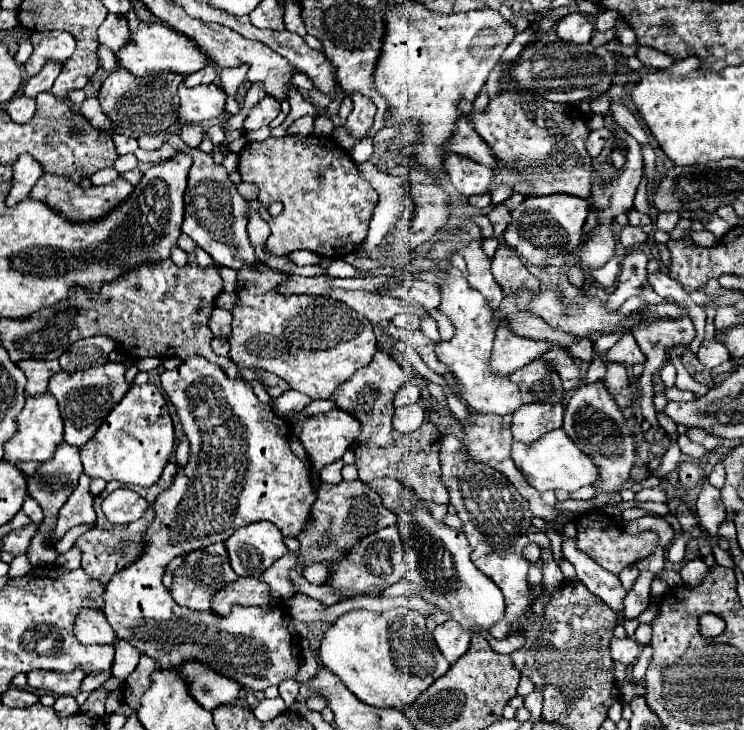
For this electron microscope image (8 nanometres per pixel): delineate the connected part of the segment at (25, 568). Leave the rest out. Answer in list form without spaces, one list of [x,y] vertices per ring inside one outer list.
[[[26,555],[16,556],[10,564],[8,576],[10,578],[16,578],[29,574],[32,569],[32,565],[28,561]]]

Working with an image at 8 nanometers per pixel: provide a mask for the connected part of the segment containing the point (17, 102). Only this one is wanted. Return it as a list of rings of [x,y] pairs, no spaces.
[[[15,96],[9,104],[7,104],[7,114],[13,122],[17,124],[25,124],[33,118],[35,114],[35,100],[27,98],[27,96]]]

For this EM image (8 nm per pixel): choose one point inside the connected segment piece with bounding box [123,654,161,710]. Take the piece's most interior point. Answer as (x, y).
(139, 680)

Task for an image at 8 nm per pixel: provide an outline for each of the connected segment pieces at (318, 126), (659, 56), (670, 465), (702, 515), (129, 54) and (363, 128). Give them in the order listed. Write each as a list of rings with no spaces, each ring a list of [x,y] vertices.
[[[319,116],[315,120],[315,134],[317,136],[331,136],[333,130],[335,130],[335,126],[333,126],[333,122],[327,116]]]
[[[637,46],[637,58],[643,62],[645,68],[669,68],[675,62],[669,54],[663,54],[647,46]]]
[[[677,443],[671,444],[662,458],[662,462],[657,470],[652,471],[652,474],[660,479],[663,479],[670,472],[674,471],[677,465],[682,462],[682,452]]]
[[[709,482],[703,484],[699,500],[697,500],[697,516],[701,526],[709,536],[717,536],[719,524],[725,520],[725,508],[719,500],[719,490]]]
[[[134,10],[127,12],[124,16],[129,22],[131,38],[129,42],[115,54],[119,68],[129,70],[135,76],[154,76],[164,72],[177,74],[193,74],[207,66],[207,56],[201,52],[189,38],[183,34],[177,34],[175,30],[169,30],[169,26],[161,22],[139,22]]]
[[[357,96],[357,98],[351,98],[353,100],[353,110],[351,114],[347,116],[347,122],[345,122],[345,128],[347,132],[361,140],[369,134],[369,128],[373,126],[373,116],[375,116],[375,106],[369,98],[365,96]]]

